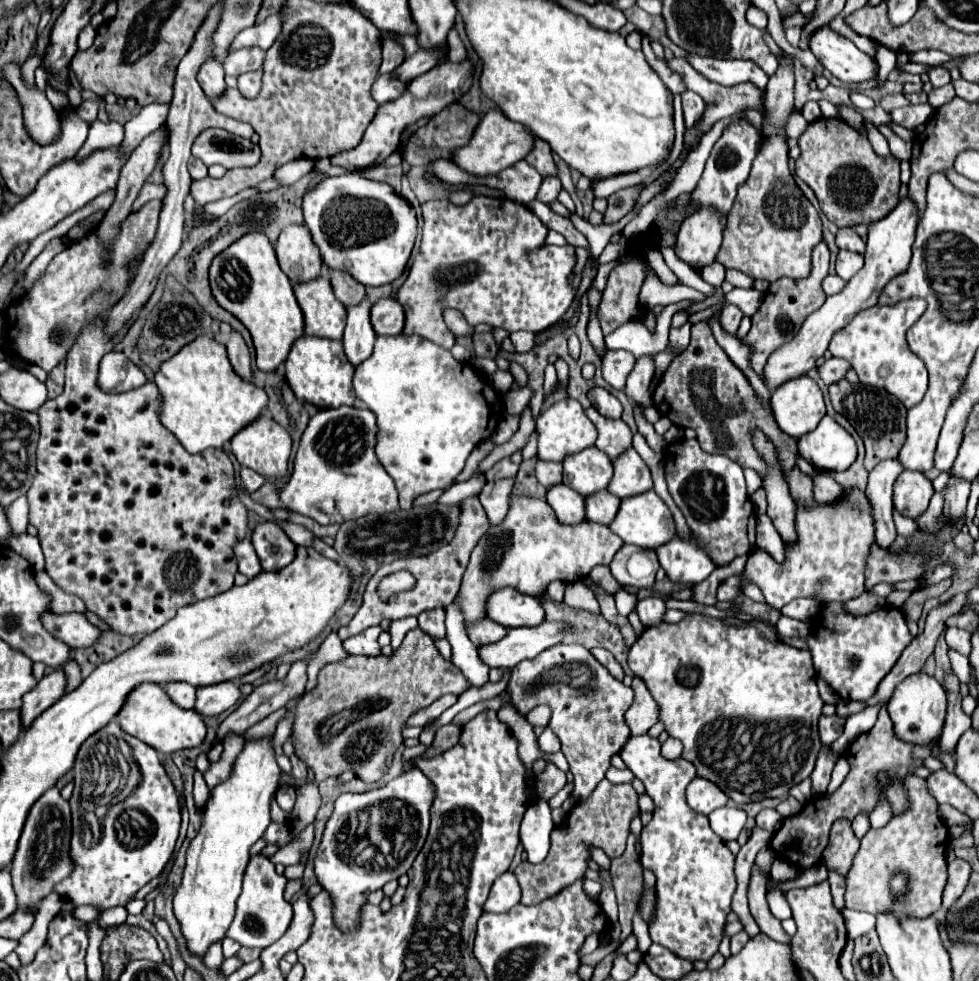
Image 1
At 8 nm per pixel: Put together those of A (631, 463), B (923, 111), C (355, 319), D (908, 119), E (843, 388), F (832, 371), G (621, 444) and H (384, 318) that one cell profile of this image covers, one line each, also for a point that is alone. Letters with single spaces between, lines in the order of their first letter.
A
B D
C
E
F
G
H

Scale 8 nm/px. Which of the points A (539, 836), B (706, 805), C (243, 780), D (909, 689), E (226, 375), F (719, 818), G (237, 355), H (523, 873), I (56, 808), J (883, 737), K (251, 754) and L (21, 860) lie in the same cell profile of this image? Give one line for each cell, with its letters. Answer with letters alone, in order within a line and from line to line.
A
B
C K
D
E
F
G
H
I L
J

